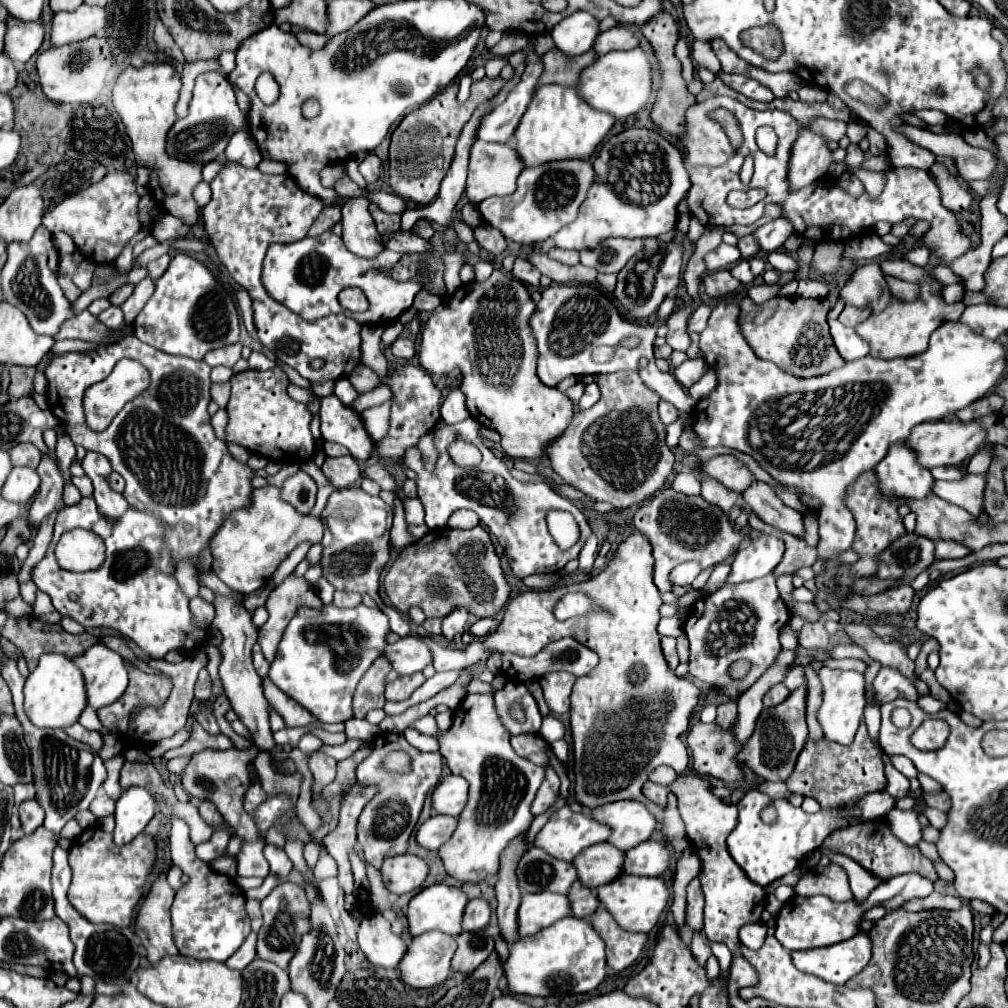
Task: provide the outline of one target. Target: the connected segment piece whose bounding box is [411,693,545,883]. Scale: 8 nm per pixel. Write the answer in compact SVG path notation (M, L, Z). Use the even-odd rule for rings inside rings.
M467 695L459 707L453 713L453 725L441 733L437 727L435 718L431 715L425 715L421 719L417 719L415 723L411 723L411 729L435 737L439 737L439 753L445 757L447 767L451 769L453 775L461 775L467 783L469 783L469 803L463 809L463 813L459 815L459 825L453 833L453 837L449 839L449 843L445 843L439 849L439 855L445 863L445 869L449 875L453 875L455 879L461 881L483 881L487 877L491 877L493 873L499 871L499 863L501 863L501 853L503 849L519 835L523 835L531 821L533 821L533 813L531 813L531 803L535 799L535 793L539 789L539 785L543 783L545 777L545 767L541 765L533 765L527 759L521 759L511 743L509 743L509 733L501 727L499 717L495 713L495 705L493 705L493 695Z

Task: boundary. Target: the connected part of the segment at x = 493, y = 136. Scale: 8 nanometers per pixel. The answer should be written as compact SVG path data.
M541 61L527 63L517 87L507 95L507 99L493 113L489 113L481 121L477 139L495 141L495 143L507 143L513 139L515 129L533 97L533 89L541 77L541 71L543 71Z

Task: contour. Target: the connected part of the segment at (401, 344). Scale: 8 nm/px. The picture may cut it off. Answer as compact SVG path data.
M399 337L393 345L391 345L391 351L395 357L399 359L411 359L415 355L415 343L413 339L409 337Z

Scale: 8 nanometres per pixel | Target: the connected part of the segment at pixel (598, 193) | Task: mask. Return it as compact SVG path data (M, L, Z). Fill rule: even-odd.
M645 127L625 129L601 145L593 167L595 183L579 209L579 217L553 235L559 249L591 249L607 237L659 237L675 227L677 205L685 199L691 181L681 151L663 135Z

